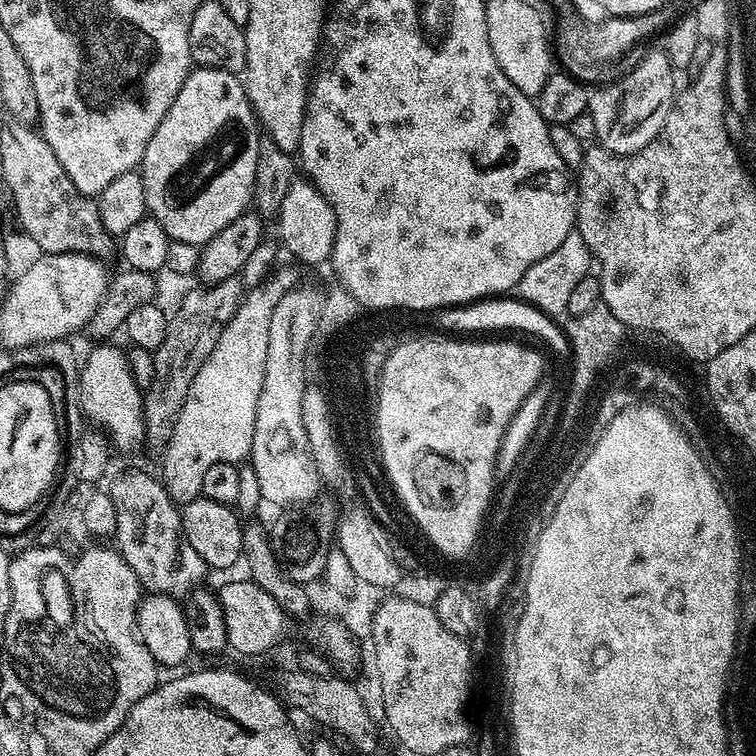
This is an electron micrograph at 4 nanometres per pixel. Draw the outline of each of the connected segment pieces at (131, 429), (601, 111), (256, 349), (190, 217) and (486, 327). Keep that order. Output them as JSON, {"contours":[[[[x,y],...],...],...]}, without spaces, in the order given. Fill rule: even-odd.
{"contours":[[[[100,342],[96,349],[83,361],[78,381],[81,410],[97,429],[108,437],[117,453],[136,452],[145,447],[144,439],[144,392],[134,378],[129,364],[129,353],[115,348],[112,342]]],[[[663,50],[644,56],[617,84],[593,91],[588,97],[588,112],[594,118],[599,147],[615,156],[633,156],[645,148],[662,130],[678,95],[677,73]]],[[[277,267],[258,286],[245,291],[244,299],[241,300],[234,318],[230,318],[222,334],[218,334],[218,342],[214,345],[214,350],[210,352],[210,358],[206,358],[206,365],[196,377],[195,384],[192,385],[188,403],[182,406],[174,422],[174,430],[170,434],[168,443],[162,449],[162,455],[164,455],[162,483],[177,505],[186,505],[200,495],[202,477],[206,475],[208,467],[214,466],[214,462],[230,462],[239,465],[251,457],[258,398],[262,394],[262,382],[266,378],[266,354],[270,346],[270,314],[274,306],[282,302],[285,294],[291,288],[297,287],[299,280],[296,279],[299,278],[301,269],[293,267]]],[[[199,66],[189,71],[182,90],[178,90],[178,98],[174,98],[174,106],[166,110],[166,118],[162,118],[158,130],[154,130],[138,169],[151,219],[160,223],[169,240],[202,246],[210,242],[218,230],[230,226],[234,218],[249,211],[261,135],[260,121],[248,101],[245,81],[237,73]]],[[[512,296],[487,297],[473,301],[471,304],[449,305],[447,308],[433,309],[430,314],[432,324],[448,334],[472,334],[468,332],[484,332],[480,334],[494,334],[496,330],[516,330],[542,341],[560,357],[567,359],[571,355],[571,348],[565,329],[553,317],[548,316],[537,307],[530,306],[519,298]]]]}

